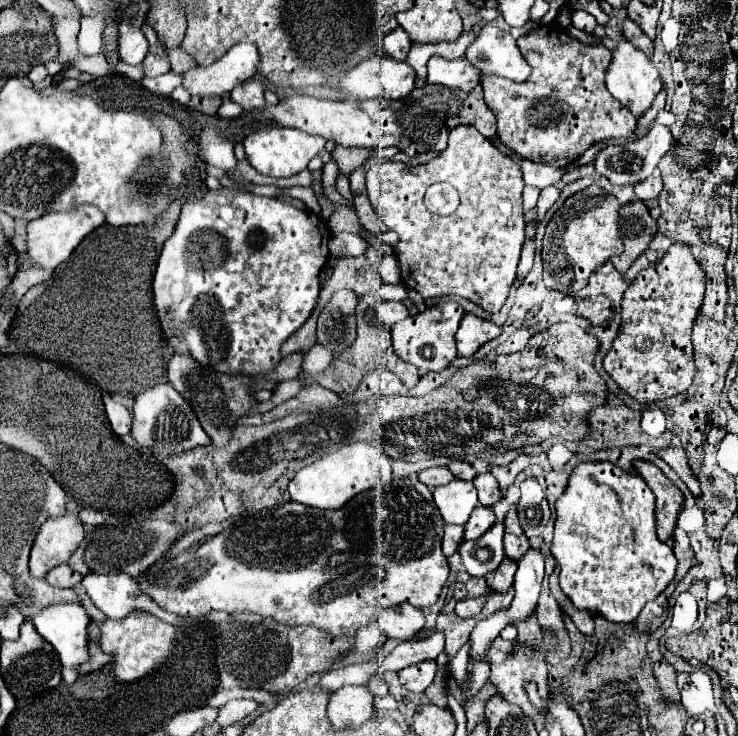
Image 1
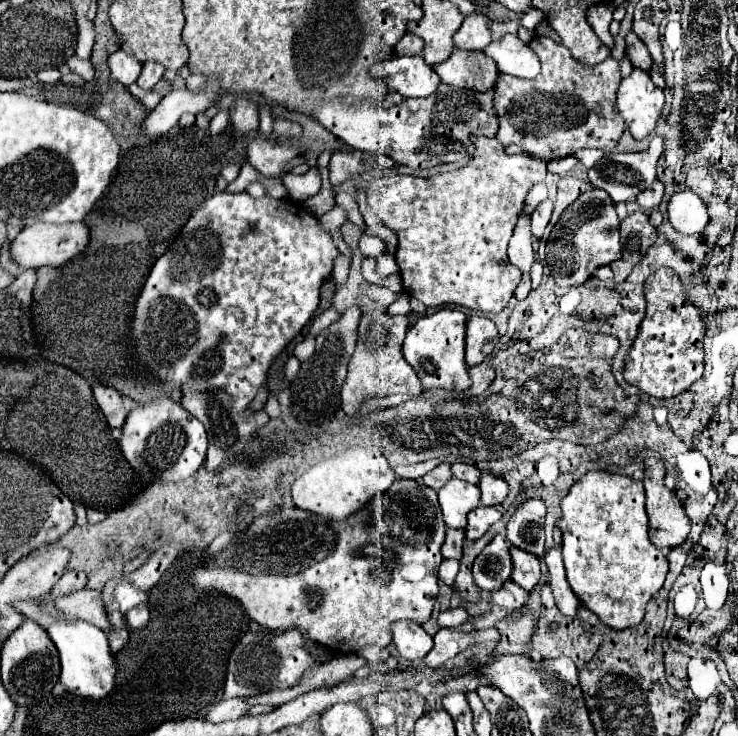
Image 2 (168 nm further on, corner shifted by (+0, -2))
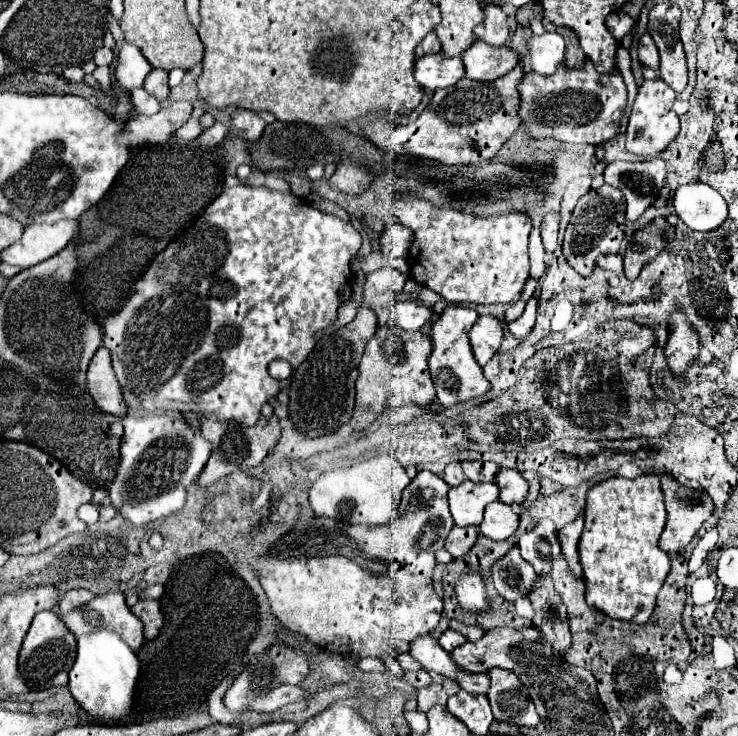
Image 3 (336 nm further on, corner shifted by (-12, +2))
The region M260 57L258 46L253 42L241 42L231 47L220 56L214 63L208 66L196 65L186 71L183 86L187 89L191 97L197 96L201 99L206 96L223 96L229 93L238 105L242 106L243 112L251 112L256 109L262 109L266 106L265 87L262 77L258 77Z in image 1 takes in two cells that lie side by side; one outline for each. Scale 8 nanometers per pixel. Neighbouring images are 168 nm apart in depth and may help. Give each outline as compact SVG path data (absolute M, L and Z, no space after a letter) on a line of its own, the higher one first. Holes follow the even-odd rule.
M241 42L231 47L214 63L196 65L186 71L183 86L191 97L223 96L231 93L239 83L255 78L259 72L258 46L253 42Z
M258 76L247 79L247 81L236 85L230 93L231 99L242 106L244 113L262 109L266 106L265 90L267 87L262 81L262 77Z

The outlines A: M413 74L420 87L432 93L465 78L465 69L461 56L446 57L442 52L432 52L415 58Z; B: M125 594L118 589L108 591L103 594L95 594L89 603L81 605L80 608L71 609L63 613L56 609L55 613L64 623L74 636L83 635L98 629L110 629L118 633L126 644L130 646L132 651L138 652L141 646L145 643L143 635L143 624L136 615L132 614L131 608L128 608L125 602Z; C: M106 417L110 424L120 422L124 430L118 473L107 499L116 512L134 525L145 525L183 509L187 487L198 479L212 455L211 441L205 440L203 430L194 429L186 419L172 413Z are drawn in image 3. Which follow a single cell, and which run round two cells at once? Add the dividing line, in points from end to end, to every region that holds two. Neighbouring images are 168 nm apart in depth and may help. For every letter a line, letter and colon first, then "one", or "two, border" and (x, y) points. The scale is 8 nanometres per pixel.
A: one
B: one
C: one

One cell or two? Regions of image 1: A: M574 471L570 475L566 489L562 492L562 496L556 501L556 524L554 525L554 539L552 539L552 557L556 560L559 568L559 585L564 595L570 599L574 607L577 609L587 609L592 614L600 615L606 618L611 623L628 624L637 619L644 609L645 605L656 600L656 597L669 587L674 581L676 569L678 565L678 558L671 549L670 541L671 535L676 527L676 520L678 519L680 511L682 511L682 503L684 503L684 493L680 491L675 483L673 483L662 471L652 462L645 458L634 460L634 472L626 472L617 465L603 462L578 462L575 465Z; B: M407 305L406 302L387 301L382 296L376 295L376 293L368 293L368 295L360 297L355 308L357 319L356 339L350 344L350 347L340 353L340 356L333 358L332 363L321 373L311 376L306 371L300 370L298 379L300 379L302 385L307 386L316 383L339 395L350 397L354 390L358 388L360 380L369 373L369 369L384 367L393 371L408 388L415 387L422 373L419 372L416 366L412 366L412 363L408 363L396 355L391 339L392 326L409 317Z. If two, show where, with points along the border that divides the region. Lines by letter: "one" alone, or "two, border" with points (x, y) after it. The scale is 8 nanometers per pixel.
A: two, border (633, 472), (639, 475), (654, 495), (656, 535), (662, 541), (667, 542)
B: one

